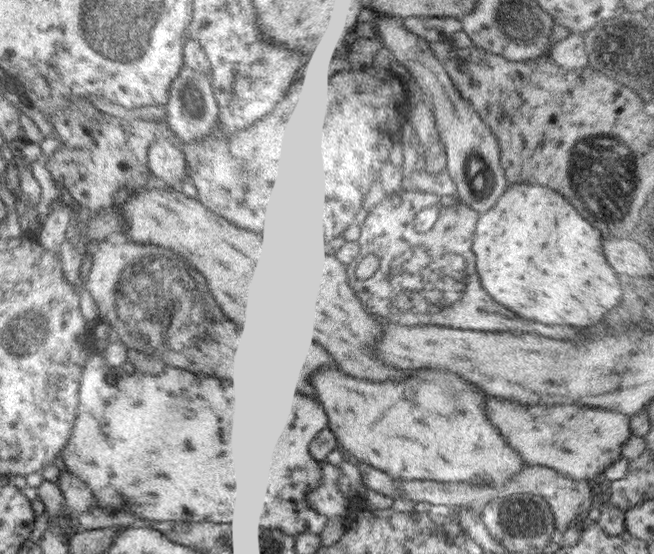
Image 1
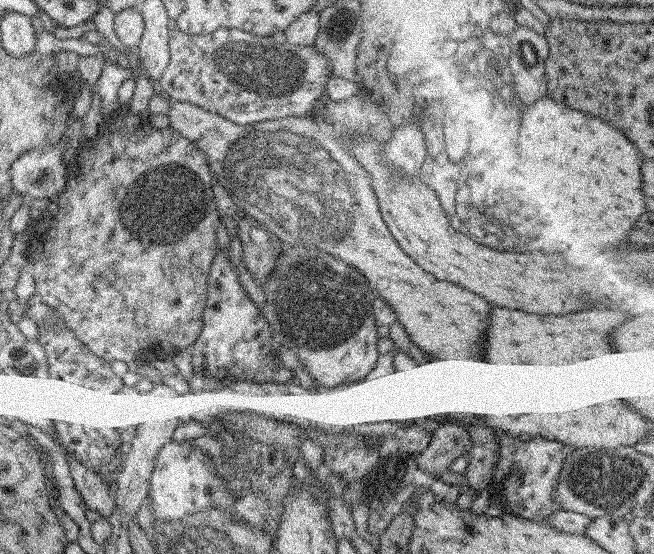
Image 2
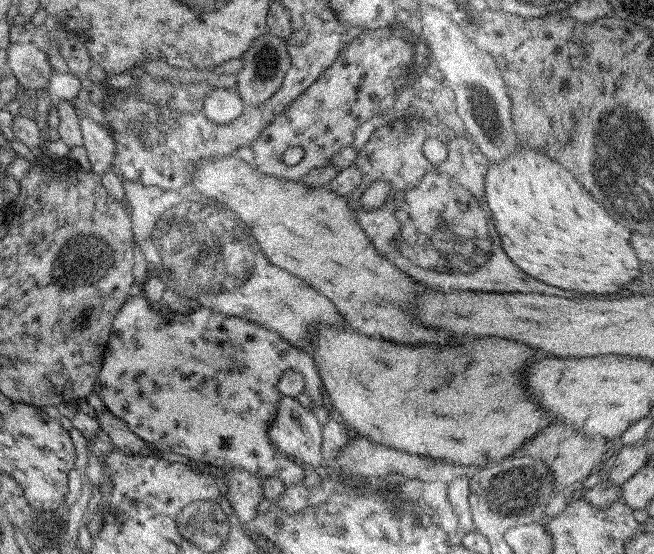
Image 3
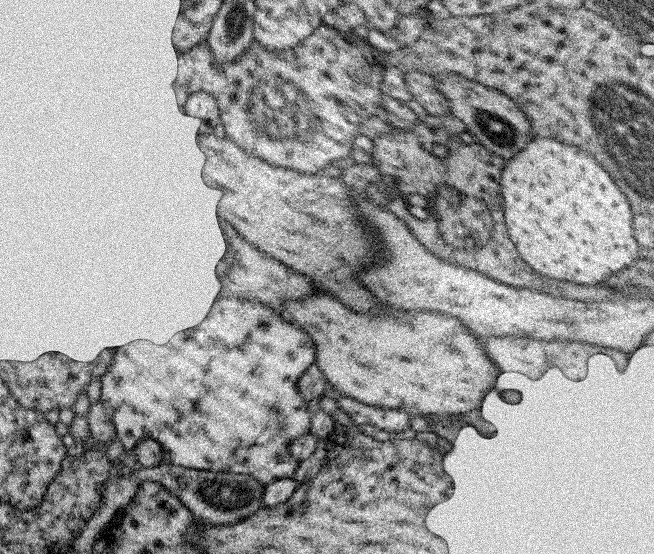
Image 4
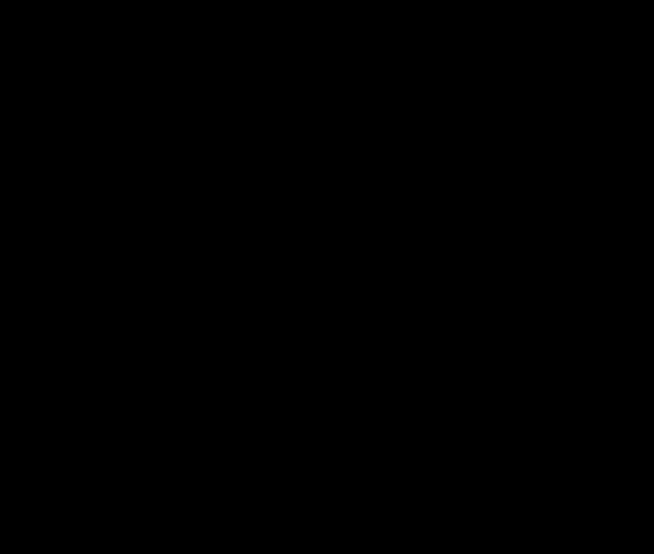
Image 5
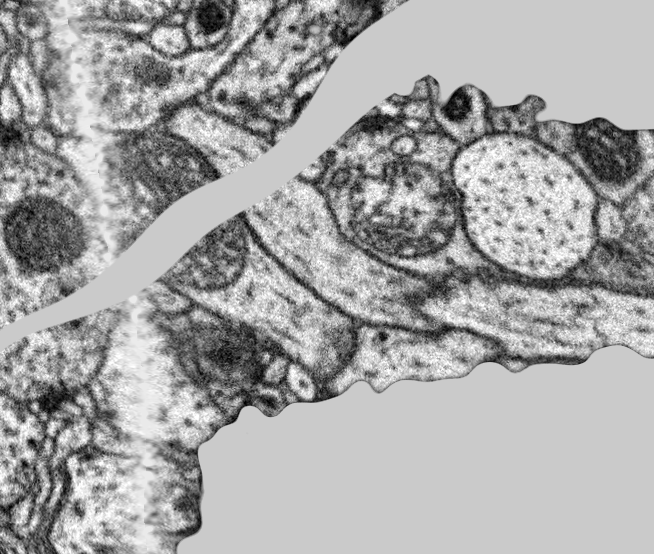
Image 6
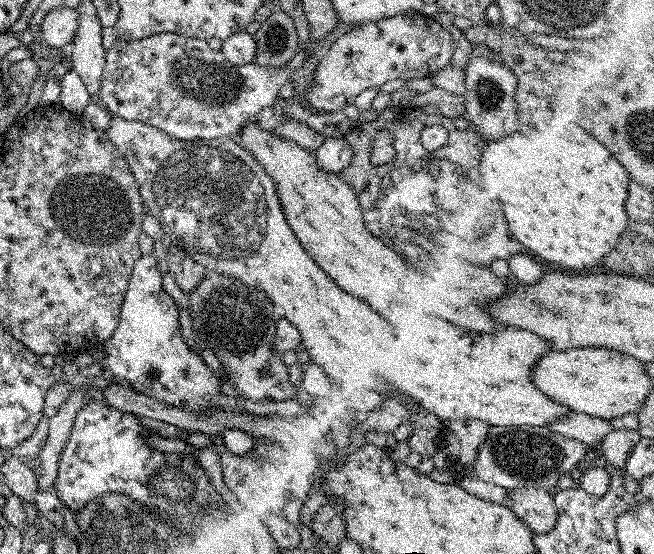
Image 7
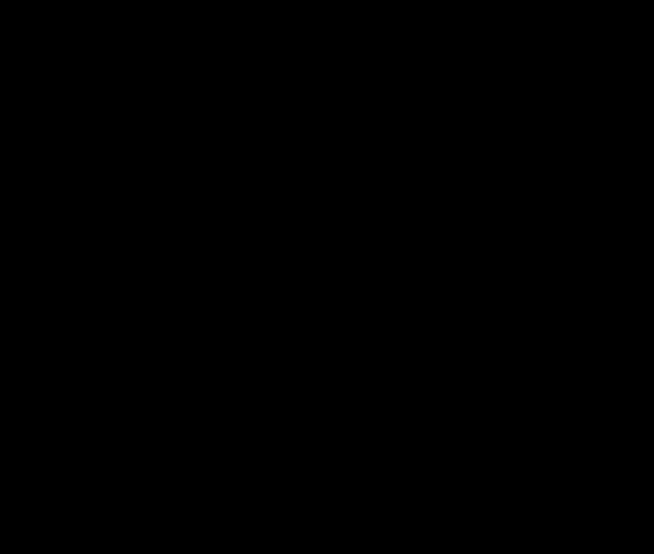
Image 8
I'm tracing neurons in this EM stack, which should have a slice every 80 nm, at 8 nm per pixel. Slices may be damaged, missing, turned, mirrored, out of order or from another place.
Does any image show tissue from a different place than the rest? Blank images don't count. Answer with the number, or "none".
none

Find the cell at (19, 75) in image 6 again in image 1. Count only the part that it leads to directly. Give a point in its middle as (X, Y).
(52, 234)

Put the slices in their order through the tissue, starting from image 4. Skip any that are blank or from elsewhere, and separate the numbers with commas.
4, 1, 3, 6, 7, 2

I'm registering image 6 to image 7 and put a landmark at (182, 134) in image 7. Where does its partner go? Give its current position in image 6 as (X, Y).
(117, 126)

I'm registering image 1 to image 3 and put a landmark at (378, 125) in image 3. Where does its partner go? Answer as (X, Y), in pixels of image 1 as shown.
(372, 199)

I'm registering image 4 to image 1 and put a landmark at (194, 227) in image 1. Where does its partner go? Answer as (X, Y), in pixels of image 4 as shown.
(226, 171)

